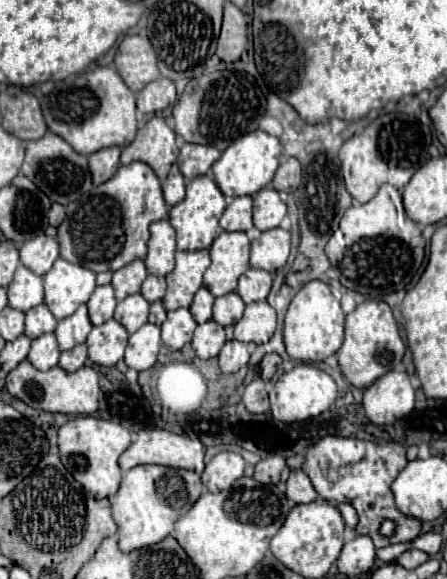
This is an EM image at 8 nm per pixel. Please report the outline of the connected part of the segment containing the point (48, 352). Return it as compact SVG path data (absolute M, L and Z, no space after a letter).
M43 334L33 340L27 360L39 370L49 370L59 362L59 346L55 334Z

